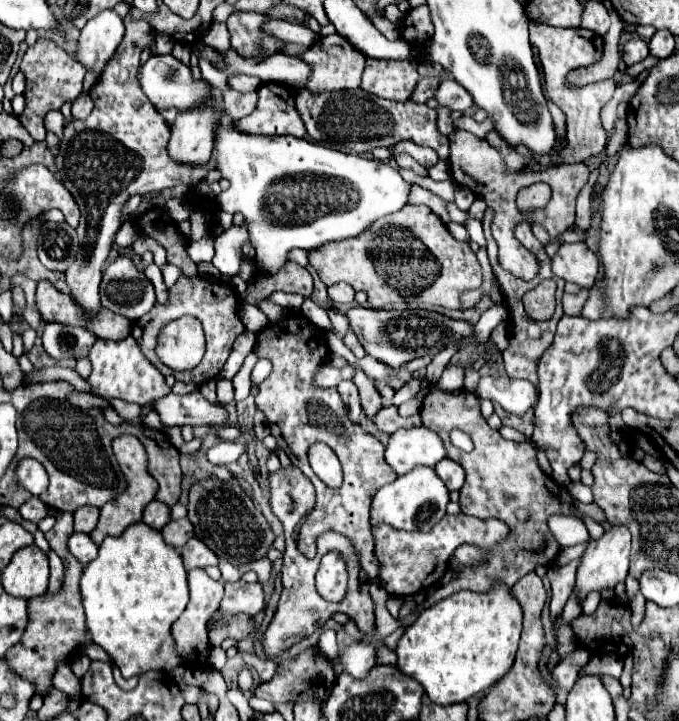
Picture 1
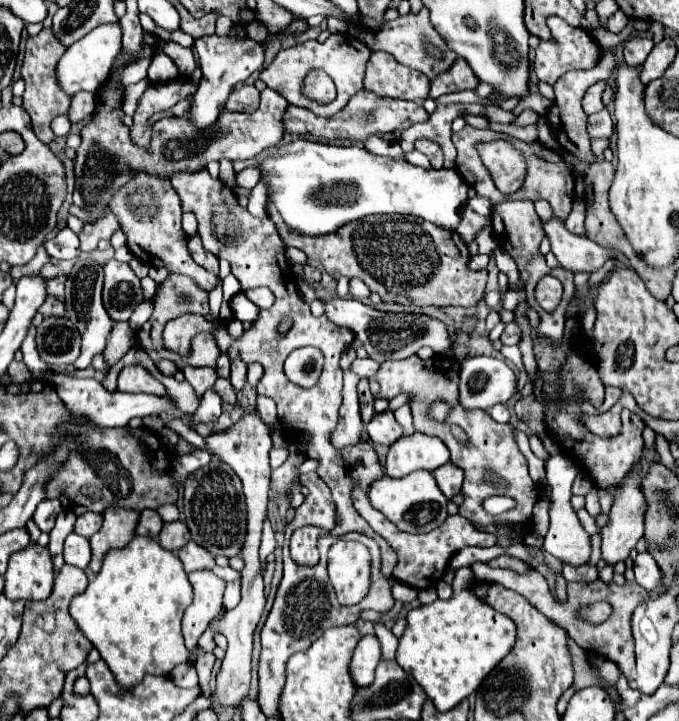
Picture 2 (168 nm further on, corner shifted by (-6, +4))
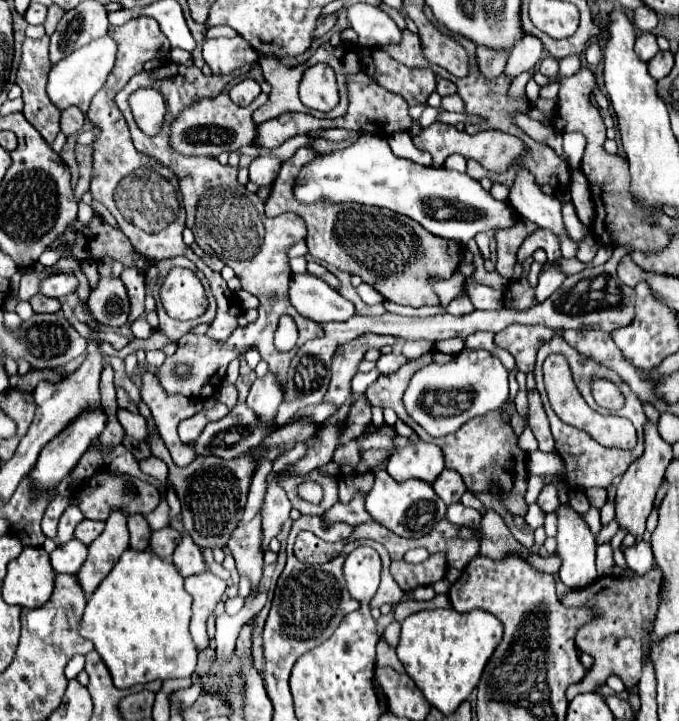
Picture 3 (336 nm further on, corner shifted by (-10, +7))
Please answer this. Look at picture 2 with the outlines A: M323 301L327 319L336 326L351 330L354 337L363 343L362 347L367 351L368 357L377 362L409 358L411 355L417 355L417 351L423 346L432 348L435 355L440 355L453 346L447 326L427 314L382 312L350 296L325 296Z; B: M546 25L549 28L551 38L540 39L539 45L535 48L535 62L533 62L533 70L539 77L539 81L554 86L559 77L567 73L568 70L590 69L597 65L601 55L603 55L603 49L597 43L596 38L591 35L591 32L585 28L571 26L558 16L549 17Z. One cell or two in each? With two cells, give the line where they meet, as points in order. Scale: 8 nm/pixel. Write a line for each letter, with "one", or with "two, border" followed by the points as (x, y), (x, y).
A: one
B: one

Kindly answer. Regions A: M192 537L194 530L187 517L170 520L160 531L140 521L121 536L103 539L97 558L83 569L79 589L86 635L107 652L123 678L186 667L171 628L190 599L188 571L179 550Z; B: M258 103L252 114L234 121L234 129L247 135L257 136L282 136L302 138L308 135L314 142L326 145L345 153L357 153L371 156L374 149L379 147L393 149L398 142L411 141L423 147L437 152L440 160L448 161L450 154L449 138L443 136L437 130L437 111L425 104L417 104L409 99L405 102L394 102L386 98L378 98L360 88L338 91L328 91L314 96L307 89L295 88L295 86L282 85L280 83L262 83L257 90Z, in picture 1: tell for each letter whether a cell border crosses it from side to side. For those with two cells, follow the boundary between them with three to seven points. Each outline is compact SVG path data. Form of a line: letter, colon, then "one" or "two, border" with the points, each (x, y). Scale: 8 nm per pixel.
A: two, border (160, 530), (162, 539), (169, 545), (179, 549)
B: two, border (298, 90), (293, 104), (304, 125), (306, 134)

